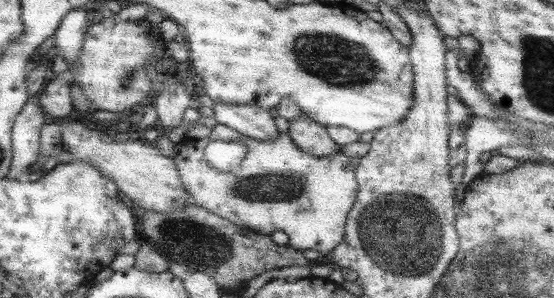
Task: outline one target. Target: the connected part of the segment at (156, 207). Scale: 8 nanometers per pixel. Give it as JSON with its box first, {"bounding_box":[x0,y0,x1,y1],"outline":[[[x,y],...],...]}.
{"bounding_box":[39,120,193,214],"outline":[[[85,120],[68,124],[48,121],[40,133],[39,163],[49,156],[56,157],[59,164],[86,161],[94,165],[101,174],[104,173],[111,178],[119,192],[124,192],[132,202],[136,202],[146,211],[168,214],[193,204],[190,193],[184,188],[175,160],[162,155],[155,145],[148,145],[136,138],[125,142],[111,141],[112,131],[104,134],[91,130],[86,126]]]}

